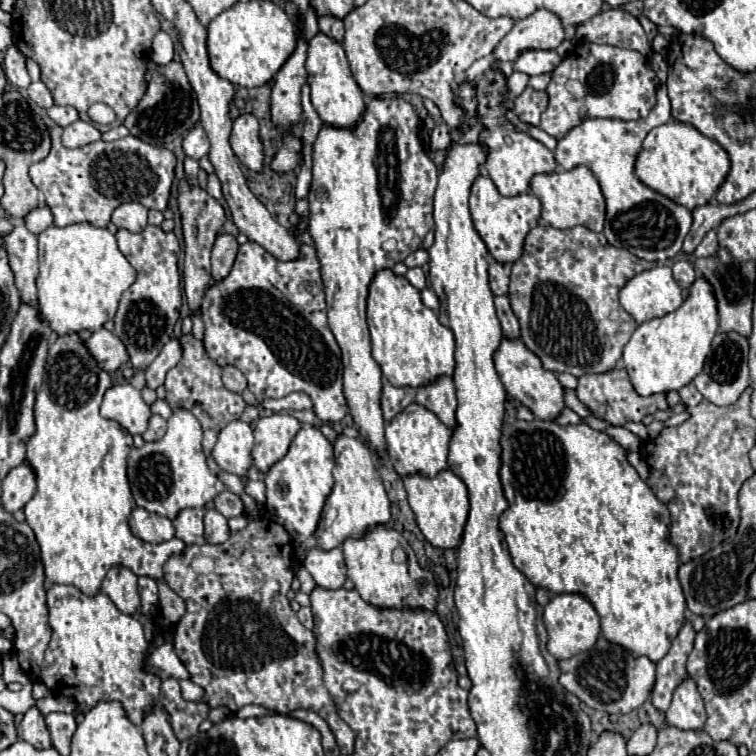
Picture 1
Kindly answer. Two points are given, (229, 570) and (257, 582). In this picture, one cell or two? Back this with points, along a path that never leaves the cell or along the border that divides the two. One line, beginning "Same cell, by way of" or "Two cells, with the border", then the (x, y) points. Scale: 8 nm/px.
Same cell, by way of (251, 576)

